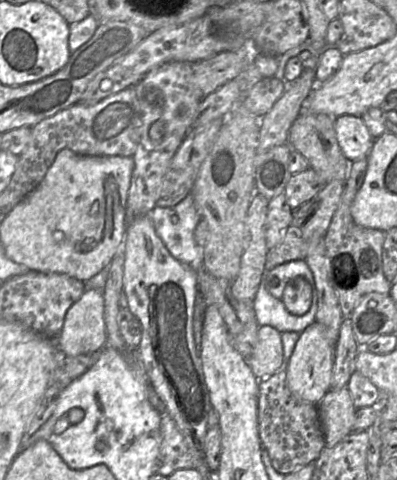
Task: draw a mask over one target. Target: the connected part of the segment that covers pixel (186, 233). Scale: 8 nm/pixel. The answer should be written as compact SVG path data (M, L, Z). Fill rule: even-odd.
M189 193L174 207L161 207L156 205L149 213L157 235L161 238L171 255L181 263L189 266L199 273L203 269L203 247L199 246L194 239L194 231L202 219L197 211L194 198ZM176 213L179 217L178 223L173 224L171 217Z

